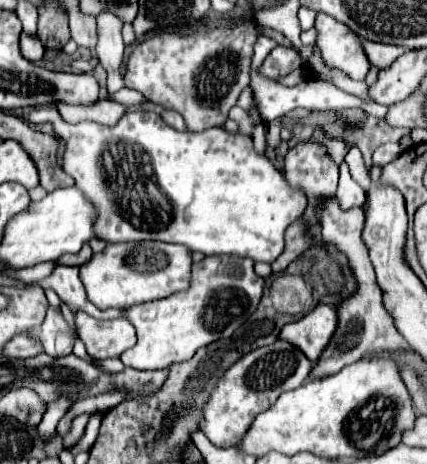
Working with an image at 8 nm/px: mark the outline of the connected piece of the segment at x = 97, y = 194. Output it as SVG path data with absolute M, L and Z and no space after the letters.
M40 107L34 109L32 113L44 113L48 115L48 121L52 123L54 135L64 143L64 155L62 155L62 169L74 177L76 187L80 189L80 193L94 205L96 209L96 221L94 221L94 233L100 239L106 239L110 243L118 243L118 241L166 241L166 243L180 243L184 247L188 247L190 251L200 251L204 255L238 255L238 257L250 257L254 261L264 261L264 263L272 263L284 247L284 229L294 223L302 211L306 209L306 197L302 195L302 191L292 189L288 185L288 181L278 173L278 169L268 161L266 155L256 155L254 147L252 147L252 139L246 139L244 135L236 133L226 133L224 129L208 129L204 133L188 133L188 131L176 131L172 127L168 127L160 115L156 115L154 111L126 111L124 117L120 119L118 125L114 127L106 127L94 121L80 121L80 123L66 123L60 113L54 107Z

